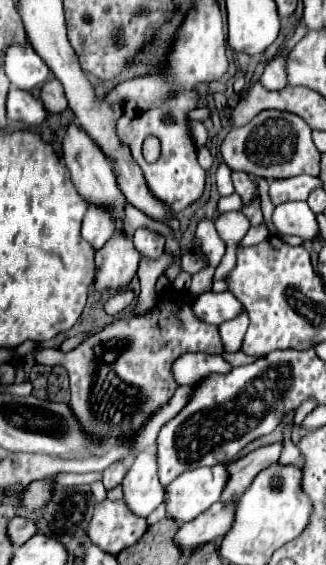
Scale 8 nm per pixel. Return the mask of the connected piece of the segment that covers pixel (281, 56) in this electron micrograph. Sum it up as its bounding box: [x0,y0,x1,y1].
[261,50,289,90]

